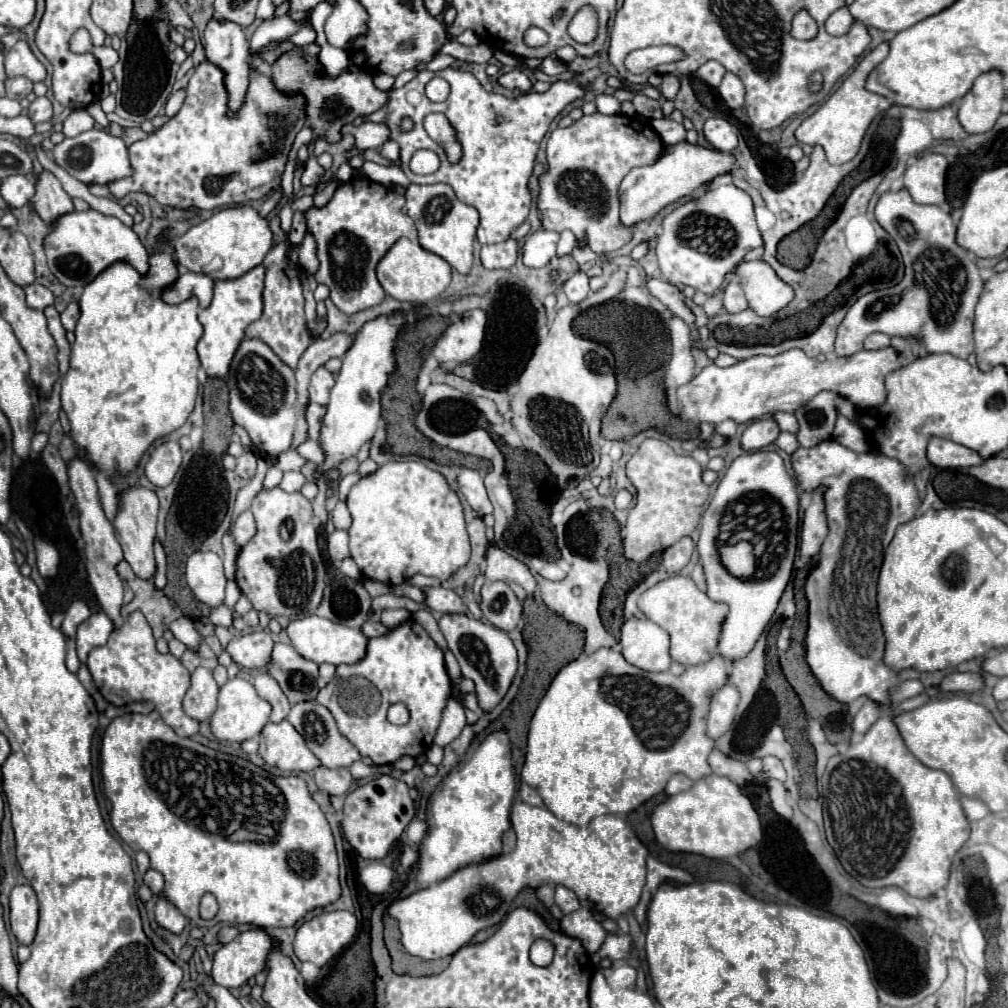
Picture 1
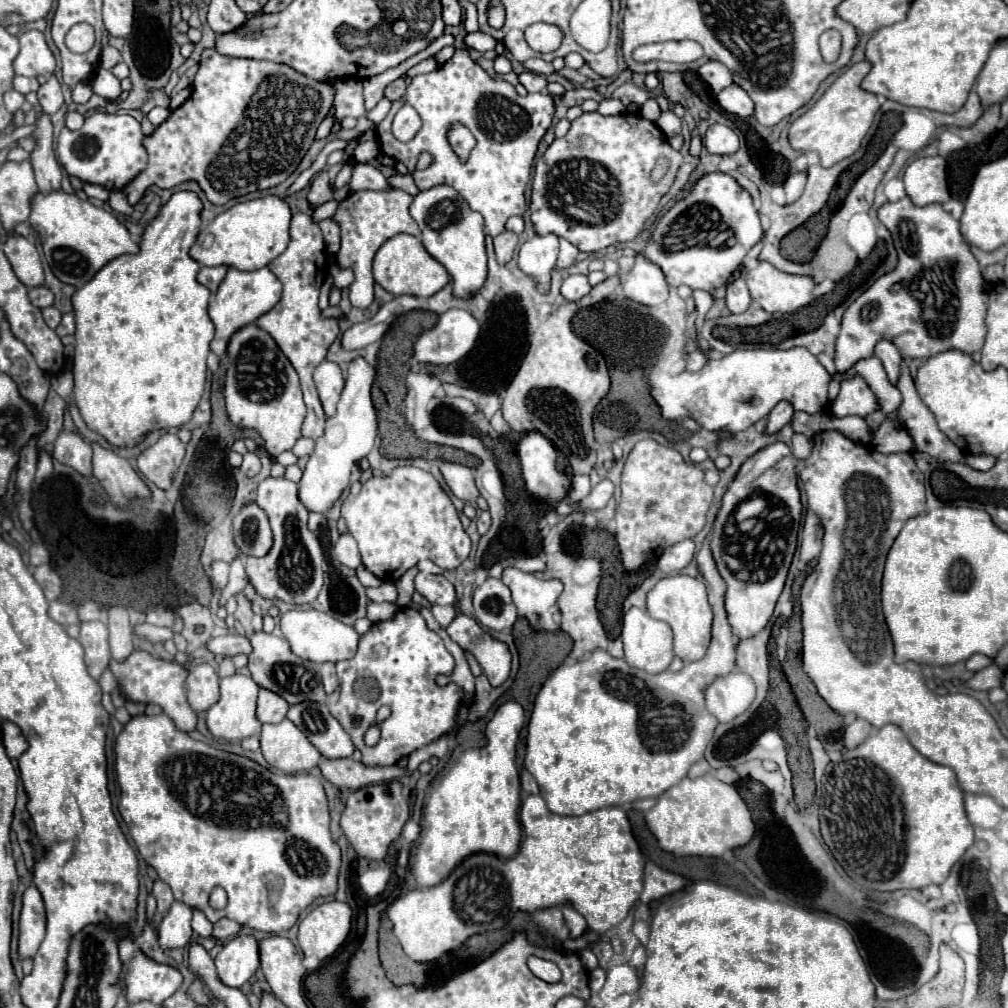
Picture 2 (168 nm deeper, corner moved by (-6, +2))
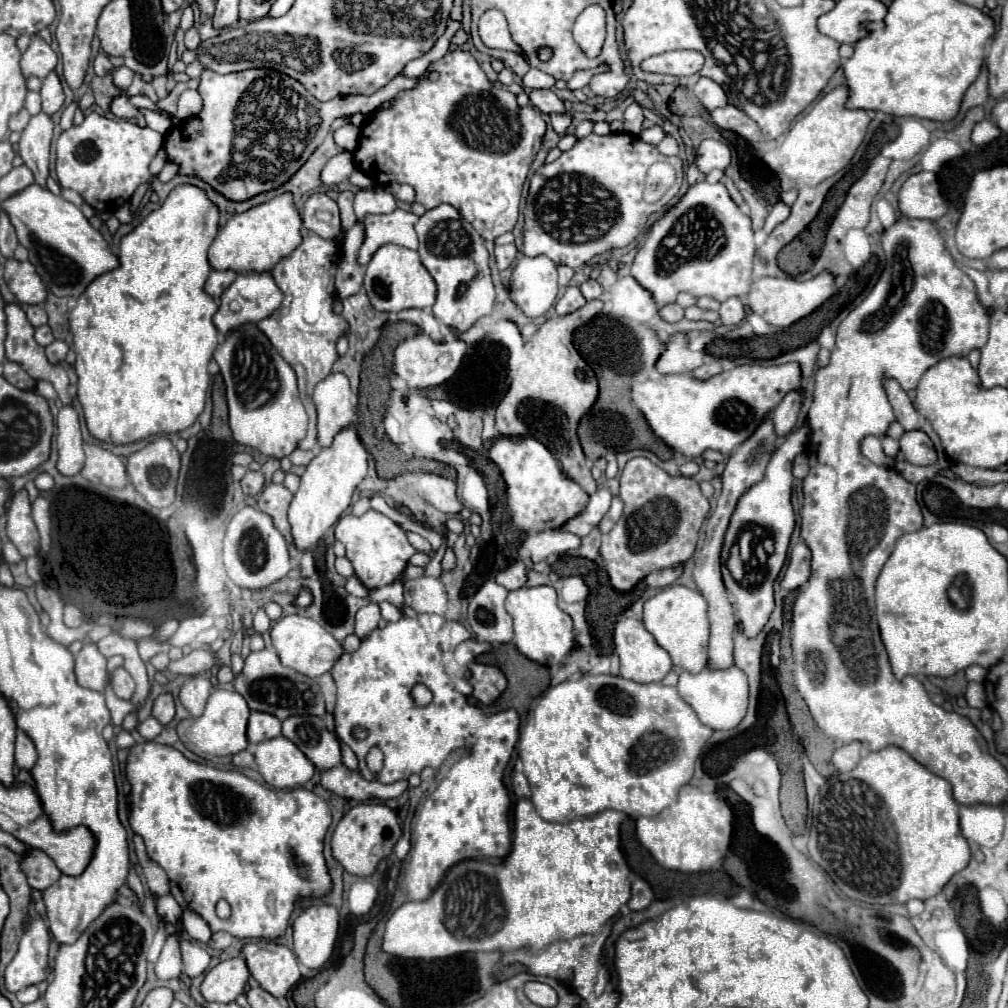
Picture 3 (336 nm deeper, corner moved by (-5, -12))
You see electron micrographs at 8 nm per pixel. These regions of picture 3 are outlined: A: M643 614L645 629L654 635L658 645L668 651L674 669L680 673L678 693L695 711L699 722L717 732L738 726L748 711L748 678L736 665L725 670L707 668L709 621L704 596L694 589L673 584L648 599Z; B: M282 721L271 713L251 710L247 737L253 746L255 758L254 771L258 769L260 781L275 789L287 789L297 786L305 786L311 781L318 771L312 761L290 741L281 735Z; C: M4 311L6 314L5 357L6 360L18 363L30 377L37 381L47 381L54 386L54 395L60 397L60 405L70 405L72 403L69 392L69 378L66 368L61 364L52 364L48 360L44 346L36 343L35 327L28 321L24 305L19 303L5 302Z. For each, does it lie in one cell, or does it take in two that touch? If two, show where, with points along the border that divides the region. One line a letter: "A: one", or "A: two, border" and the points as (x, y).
A: two, border (706, 668), (694, 673), (685, 670), (679, 672)
B: two, border (280, 733), (278, 736), (265, 738), (252, 745)
C: one

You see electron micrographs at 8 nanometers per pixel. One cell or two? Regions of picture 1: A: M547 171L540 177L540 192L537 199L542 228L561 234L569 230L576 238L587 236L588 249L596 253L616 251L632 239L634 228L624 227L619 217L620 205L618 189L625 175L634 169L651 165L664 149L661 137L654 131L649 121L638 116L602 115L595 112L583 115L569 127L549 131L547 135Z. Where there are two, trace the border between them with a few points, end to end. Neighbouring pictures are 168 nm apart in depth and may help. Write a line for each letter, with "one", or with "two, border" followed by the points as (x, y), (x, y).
A: one

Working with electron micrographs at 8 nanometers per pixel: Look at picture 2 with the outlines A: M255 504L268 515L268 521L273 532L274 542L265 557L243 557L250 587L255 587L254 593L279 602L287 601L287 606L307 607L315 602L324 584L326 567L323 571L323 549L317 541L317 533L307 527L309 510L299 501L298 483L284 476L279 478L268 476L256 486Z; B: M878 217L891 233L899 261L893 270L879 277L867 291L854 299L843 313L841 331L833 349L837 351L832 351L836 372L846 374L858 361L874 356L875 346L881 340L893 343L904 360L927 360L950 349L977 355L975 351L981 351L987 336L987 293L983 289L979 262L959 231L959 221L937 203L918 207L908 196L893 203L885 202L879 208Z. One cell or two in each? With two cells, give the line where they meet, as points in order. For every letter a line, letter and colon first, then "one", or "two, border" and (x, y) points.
A: one
B: one

